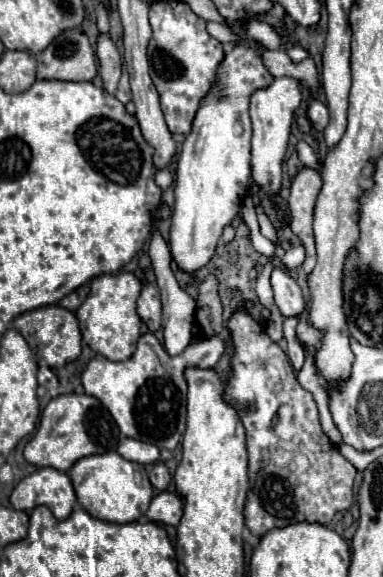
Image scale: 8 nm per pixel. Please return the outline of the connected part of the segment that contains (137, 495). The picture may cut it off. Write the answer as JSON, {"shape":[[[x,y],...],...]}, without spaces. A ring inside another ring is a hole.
{"shape":[[[106,451],[102,455],[88,455],[74,463],[68,471],[78,503],[96,519],[110,523],[132,523],[140,521],[148,511],[150,499],[154,495],[152,485],[148,481],[148,473],[144,465],[122,459],[116,451]]]}

